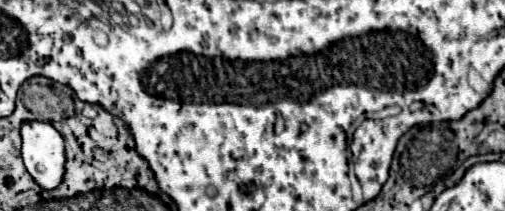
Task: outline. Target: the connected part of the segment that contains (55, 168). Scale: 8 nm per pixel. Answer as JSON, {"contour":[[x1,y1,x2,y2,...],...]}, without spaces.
{"contour":[[31,121,21,125,21,156,27,172,41,188,53,190,65,174,65,148,61,134,49,123]]}

